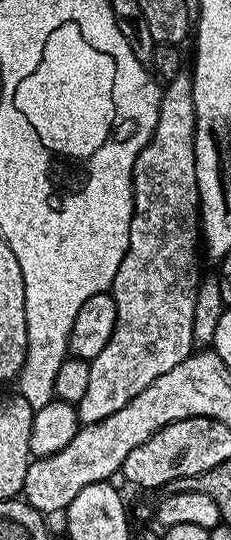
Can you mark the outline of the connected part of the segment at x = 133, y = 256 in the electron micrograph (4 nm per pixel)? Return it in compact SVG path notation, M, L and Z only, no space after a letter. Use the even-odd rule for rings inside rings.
M182 71L176 79L164 86L161 94L161 106L159 107L159 119L153 132L153 138L146 143L143 151L139 151L139 155L135 159L135 167L133 168L133 218L131 219L131 231L129 232L129 246L123 255L123 263L119 263L119 271L115 271L115 279L111 290L115 299L115 315L117 316L115 331L111 335L111 339L107 339L107 347L103 347L103 351L99 351L99 355L95 355L95 359L89 362L91 379L87 391L83 394L83 399L77 405L77 415L86 425L93 425L97 421L107 419L107 415L115 415L115 411L119 411L119 407L131 403L131 399L135 399L135 395L139 395L139 391L143 391L143 387L151 387L151 383L155 383L155 379L159 379L159 375L167 375L167 371L179 367L179 363L183 363L183 359L187 359L190 353L194 352L192 323L194 322L195 301L199 282L197 245L199 249L199 226L201 224L201 196L199 195L199 183L195 175L196 122L195 103L193 102L193 79L188 72Z

